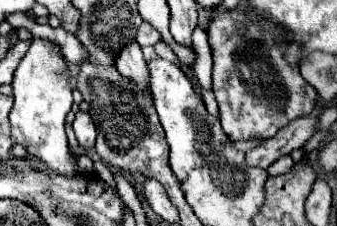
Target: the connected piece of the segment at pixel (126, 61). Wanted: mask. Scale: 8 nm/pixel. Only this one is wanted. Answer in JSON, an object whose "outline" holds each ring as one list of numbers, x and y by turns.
{"outline":[[130,43,128,47,124,47,120,51,120,55,116,57,116,69,120,71,120,75,132,79,140,89,144,89,144,91,148,89,146,87,148,67,146,67,146,61,142,57,138,43]]}

